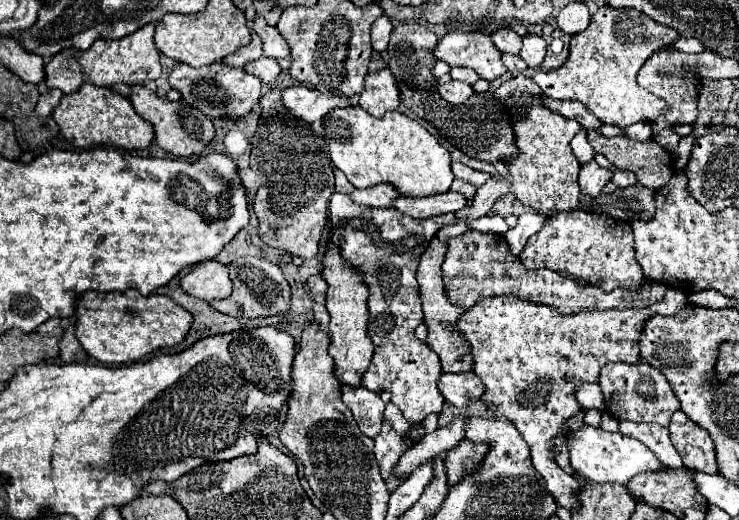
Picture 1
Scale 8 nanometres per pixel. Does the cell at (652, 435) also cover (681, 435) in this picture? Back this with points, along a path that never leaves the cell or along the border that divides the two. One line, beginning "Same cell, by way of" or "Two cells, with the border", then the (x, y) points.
Two cells, with the border (668, 427), (671, 441), (674, 443), (674, 446), (676, 447), (676, 450), (678, 451), (680, 458), (682, 459), (683, 467)

